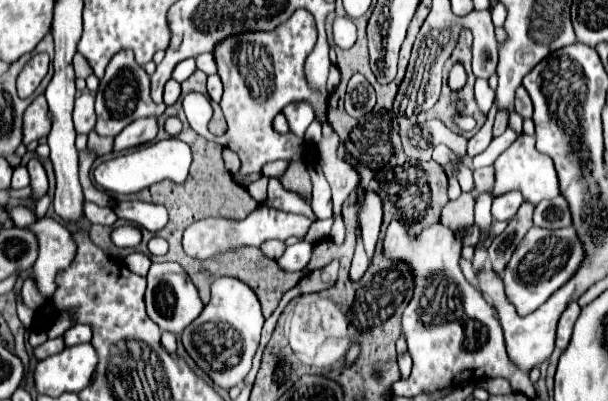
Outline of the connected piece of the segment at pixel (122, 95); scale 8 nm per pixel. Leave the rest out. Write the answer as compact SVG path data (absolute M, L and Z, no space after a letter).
M130 50L118 52L110 66L106 68L106 76L100 80L100 88L96 92L96 132L100 136L116 136L122 132L122 128L126 128L130 122L134 122L136 118L142 118L146 114L156 114L160 116L164 110L160 106L154 106L152 98L150 98L150 82L148 82L148 74L144 72L144 68L140 68L134 62L134 54Z

